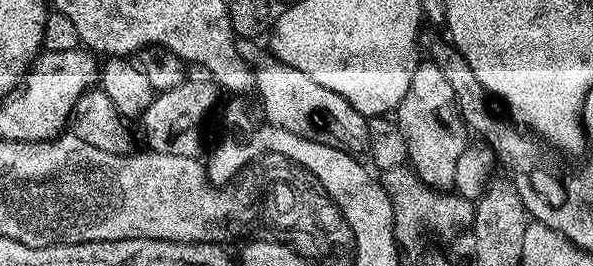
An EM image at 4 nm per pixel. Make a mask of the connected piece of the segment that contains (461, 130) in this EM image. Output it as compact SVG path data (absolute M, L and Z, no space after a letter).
M420 61L419 67L413 72L409 92L405 92L405 100L401 100L397 111L397 121L401 136L405 136L407 161L416 176L433 190L450 191L455 185L457 160L461 160L469 145L469 131L453 96L453 87L449 80L445 80L445 72L441 72L434 61Z

